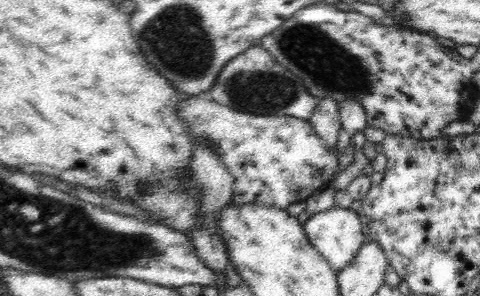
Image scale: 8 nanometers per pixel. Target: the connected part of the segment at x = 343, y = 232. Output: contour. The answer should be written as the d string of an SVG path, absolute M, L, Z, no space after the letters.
M335 204L327 210L311 214L303 223L303 231L309 244L324 256L327 264L336 272L348 266L348 262L356 256L358 249L363 246L367 234L366 228L360 223L358 211L349 208L340 208Z

